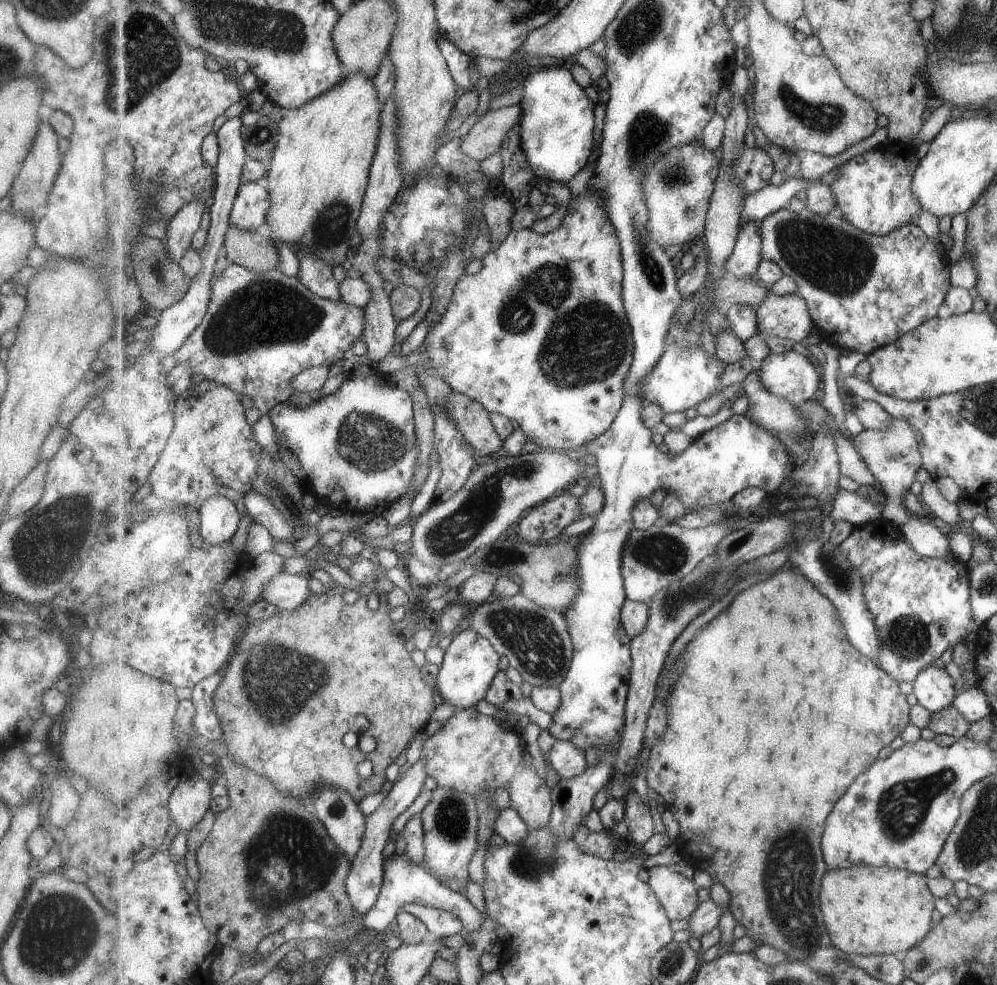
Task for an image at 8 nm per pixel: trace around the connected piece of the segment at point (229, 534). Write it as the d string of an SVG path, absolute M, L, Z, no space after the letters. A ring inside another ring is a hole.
M211 497L199 512L202 520L200 534L207 545L229 543L241 526L242 514L228 498Z

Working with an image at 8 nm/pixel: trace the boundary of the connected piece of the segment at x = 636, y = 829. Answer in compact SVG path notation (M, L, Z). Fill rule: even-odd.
M635 793L626 800L627 808L624 821L629 827L629 839L643 846L649 838L655 837L655 820L651 812L643 806L639 794Z

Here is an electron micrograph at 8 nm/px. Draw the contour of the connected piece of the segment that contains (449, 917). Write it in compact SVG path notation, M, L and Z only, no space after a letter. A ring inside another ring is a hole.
M416 902L404 904L401 911L418 916L423 922L426 922L431 936L441 939L451 936L451 934L464 935L467 930L464 922L453 912L433 907L426 907Z

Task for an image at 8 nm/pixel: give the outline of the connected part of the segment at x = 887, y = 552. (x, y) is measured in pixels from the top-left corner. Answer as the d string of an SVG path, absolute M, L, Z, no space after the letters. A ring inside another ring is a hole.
M885 518L872 523L856 526L851 536L839 545L839 550L848 556L850 563L860 572L864 582L864 597L867 606L875 616L877 628L880 630L882 653L878 654L878 664L899 682L914 683L920 672L943 652L967 638L971 632L978 632L980 626L974 621L970 598L970 572L957 555L949 559L938 559L920 555L905 538L902 529Z

